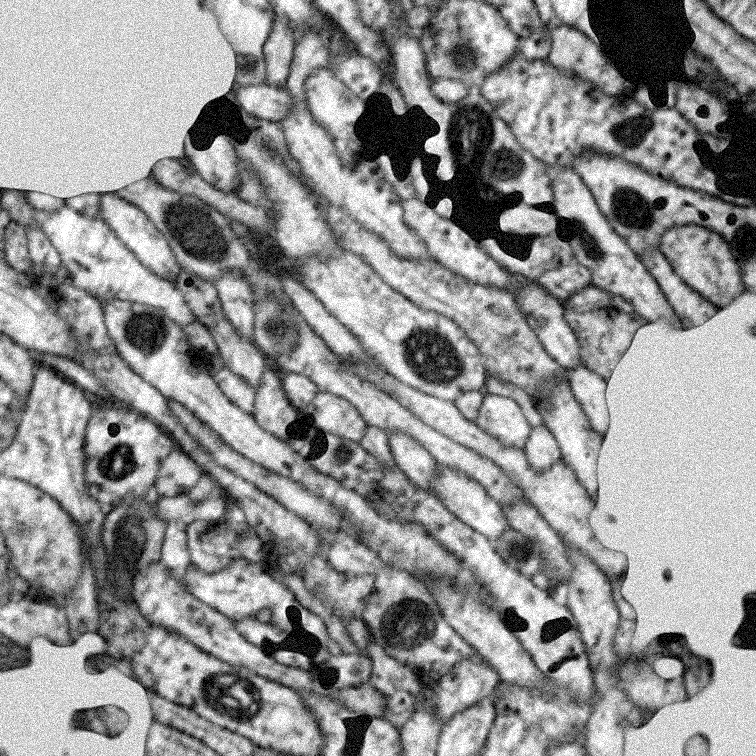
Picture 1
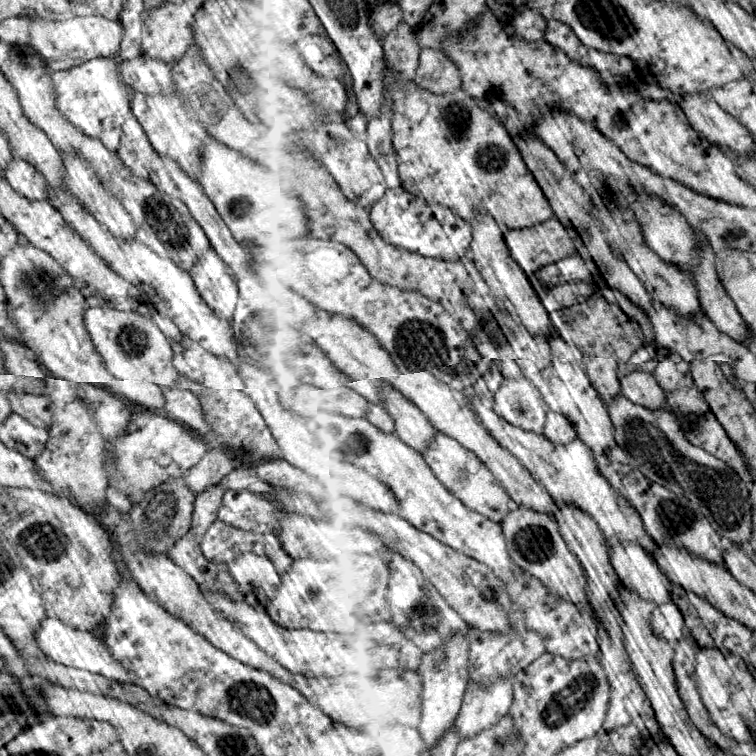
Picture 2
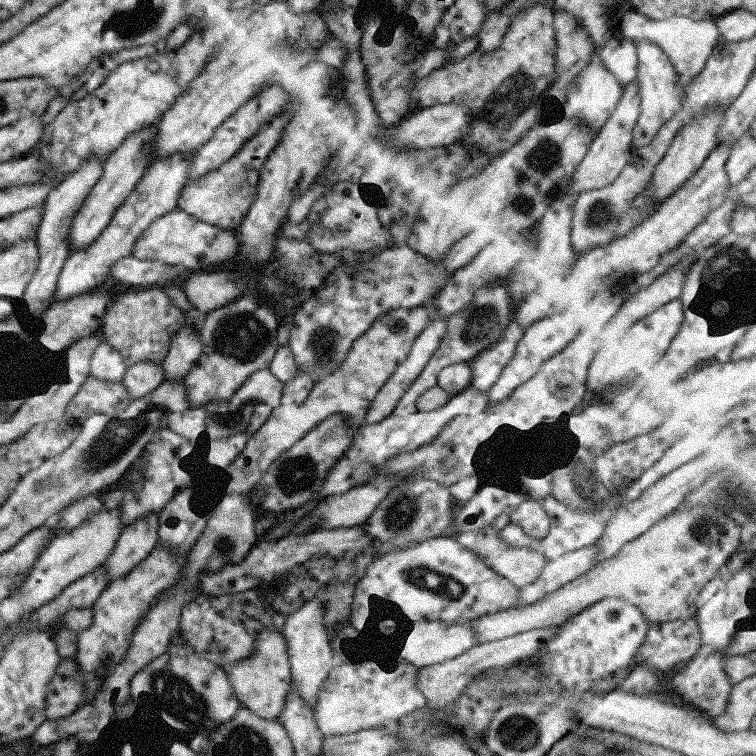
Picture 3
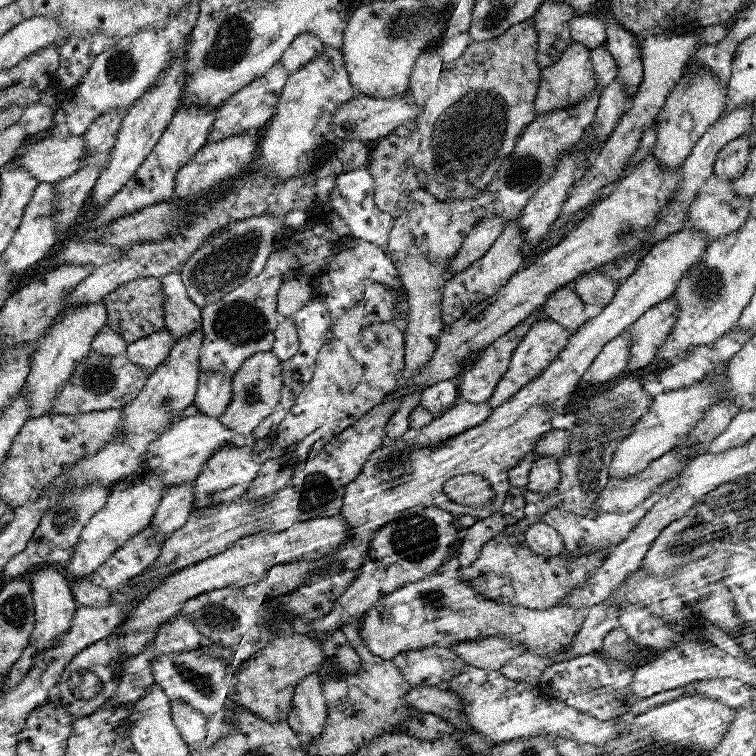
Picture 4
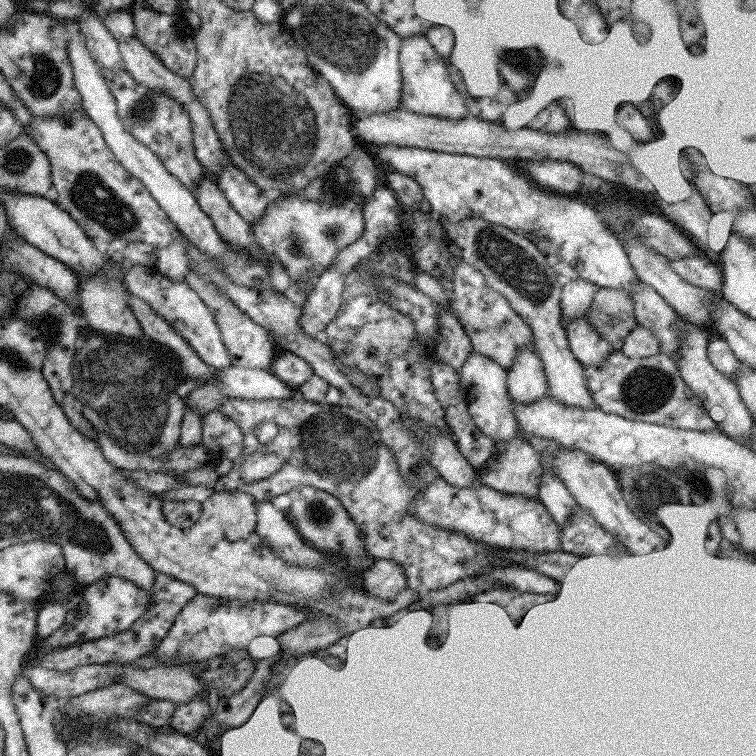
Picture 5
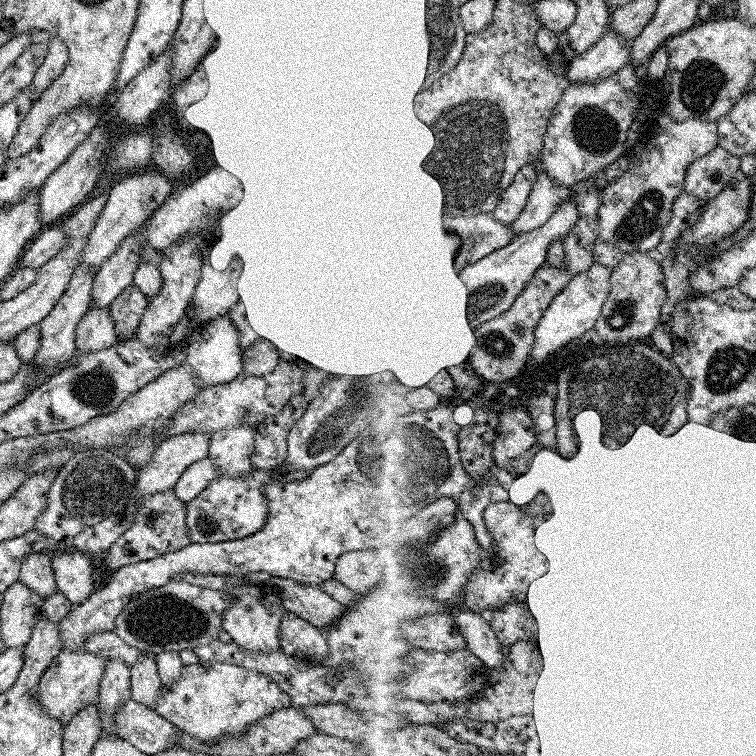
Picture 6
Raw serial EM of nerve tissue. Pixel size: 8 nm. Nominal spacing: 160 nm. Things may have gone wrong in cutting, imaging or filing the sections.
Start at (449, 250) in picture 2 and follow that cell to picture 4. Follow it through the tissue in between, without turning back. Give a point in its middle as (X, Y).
(351, 201)

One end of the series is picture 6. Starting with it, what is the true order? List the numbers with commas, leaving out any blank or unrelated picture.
6, 5, 4, 3, 2, 1

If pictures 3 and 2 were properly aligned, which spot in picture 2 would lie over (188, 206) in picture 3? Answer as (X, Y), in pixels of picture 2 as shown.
(557, 203)

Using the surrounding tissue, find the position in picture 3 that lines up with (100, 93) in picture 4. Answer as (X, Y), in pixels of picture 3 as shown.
(101, 105)

